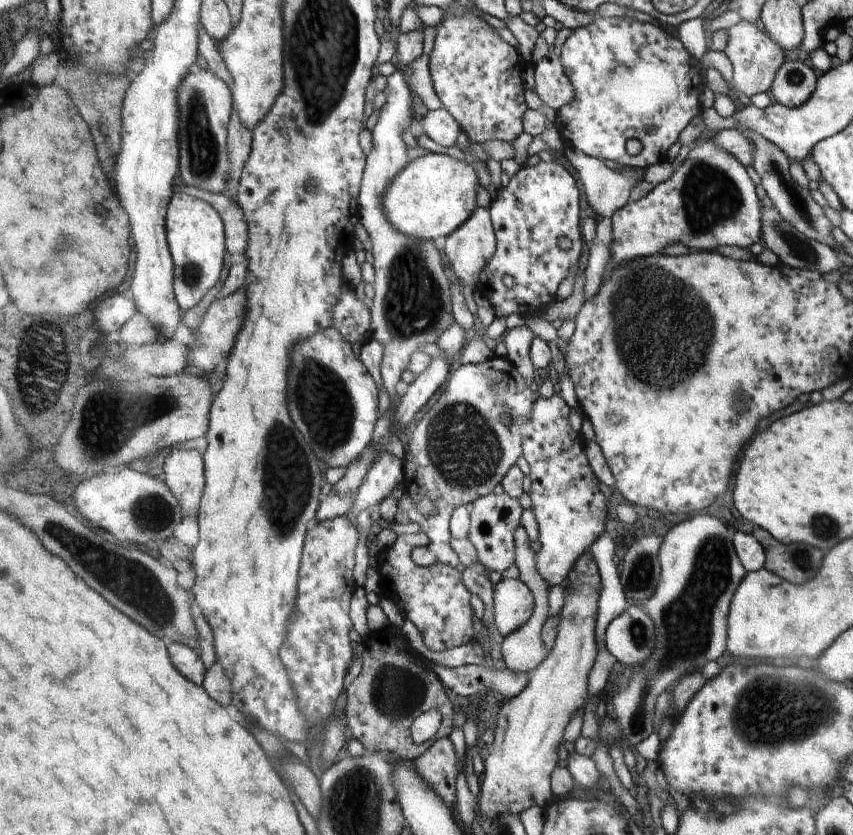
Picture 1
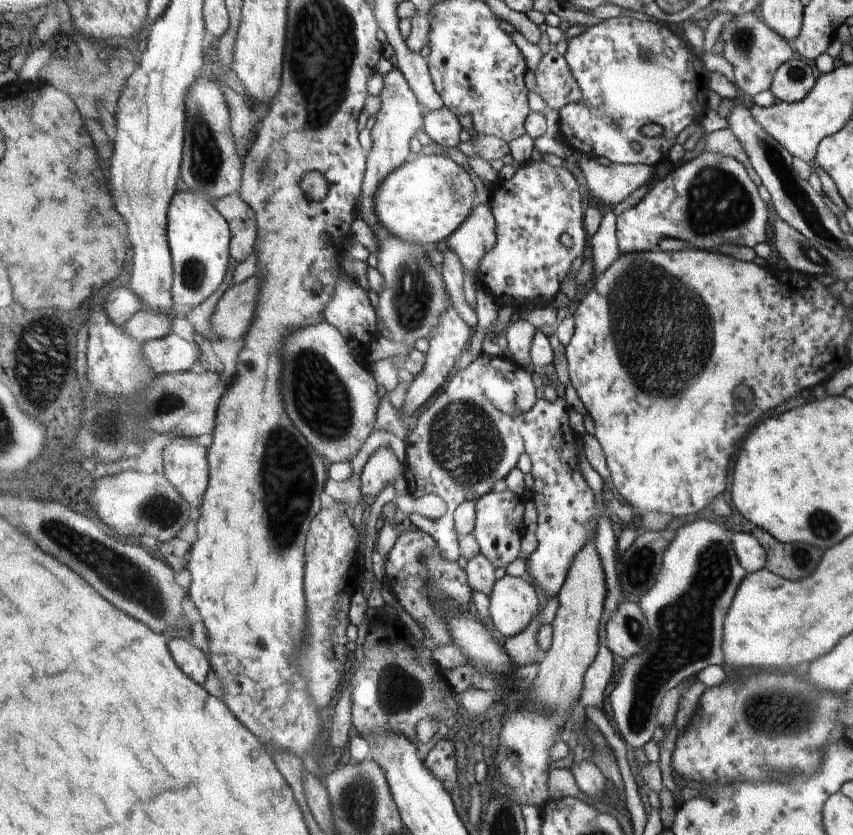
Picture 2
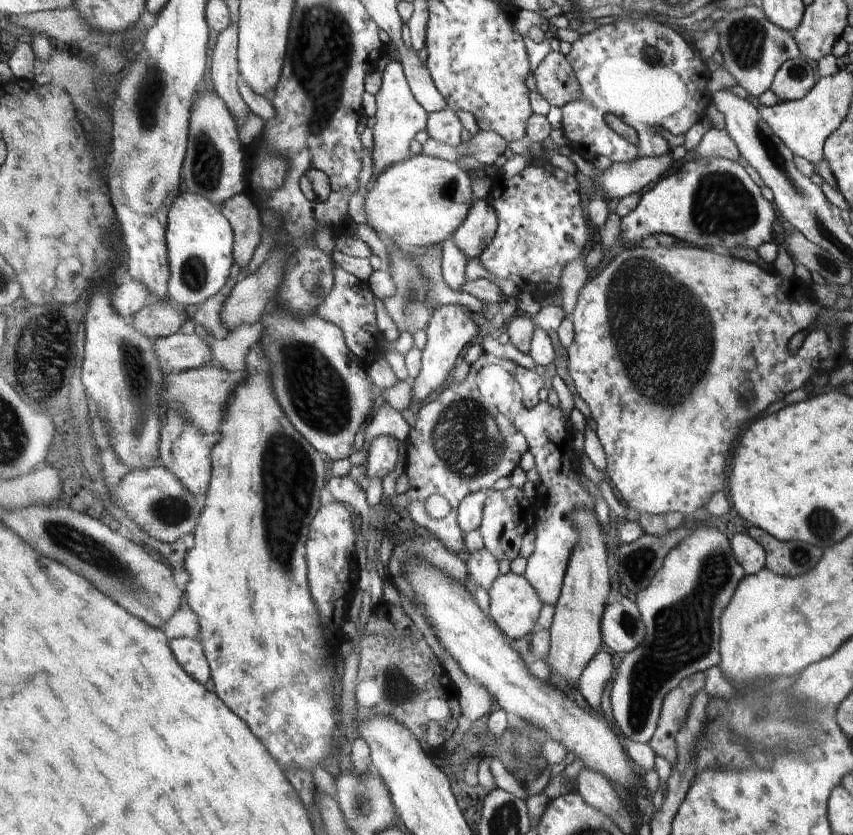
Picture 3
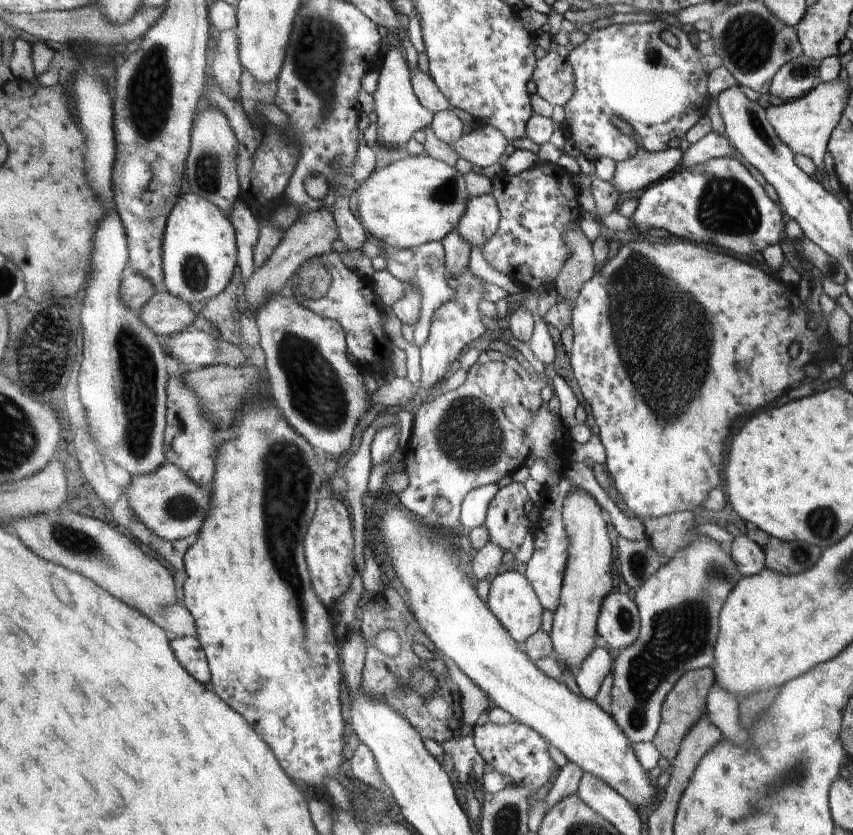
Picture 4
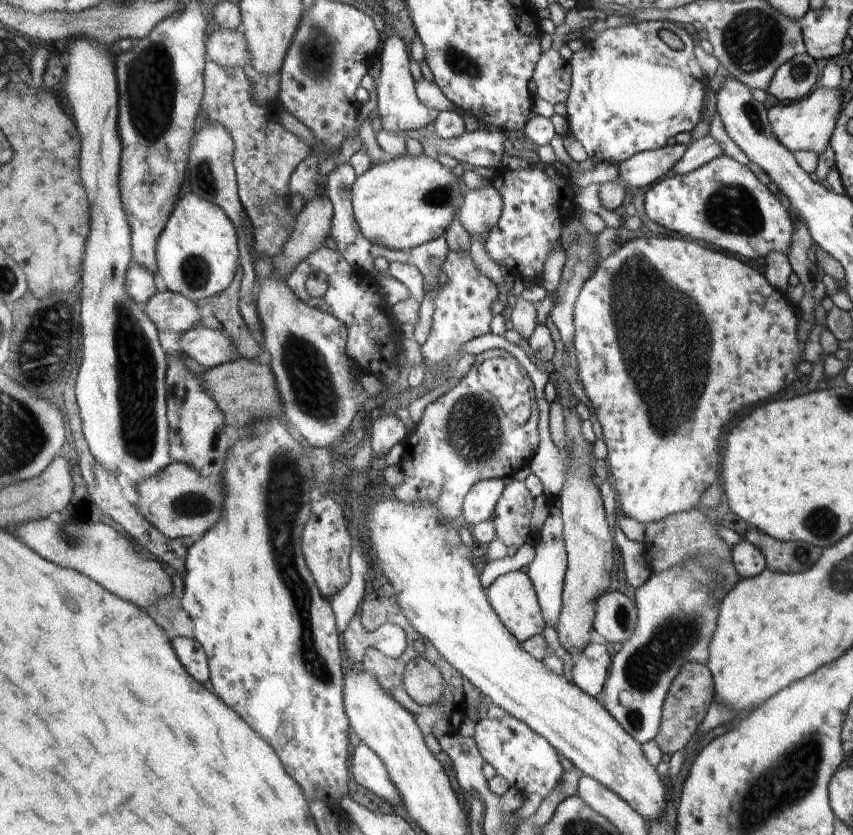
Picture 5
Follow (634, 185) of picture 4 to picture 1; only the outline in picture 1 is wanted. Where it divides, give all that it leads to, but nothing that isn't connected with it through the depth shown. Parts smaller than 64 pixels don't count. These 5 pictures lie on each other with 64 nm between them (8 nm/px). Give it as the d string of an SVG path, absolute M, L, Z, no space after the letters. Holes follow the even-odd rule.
M566 147L565 155L568 158L568 162L578 172L584 184L584 190L587 196L587 209L600 218L610 218L617 210L620 210L620 208L626 205L630 191L635 187L634 184L638 180L642 181L645 176L645 170L643 169L612 170L606 167L604 161L601 161L599 158L588 156L571 147Z

